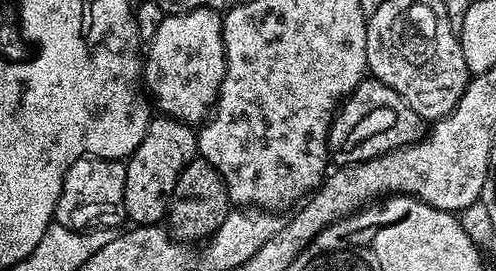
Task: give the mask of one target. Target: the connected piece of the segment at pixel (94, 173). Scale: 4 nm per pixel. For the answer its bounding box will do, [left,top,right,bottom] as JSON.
[54,155,127,231]

